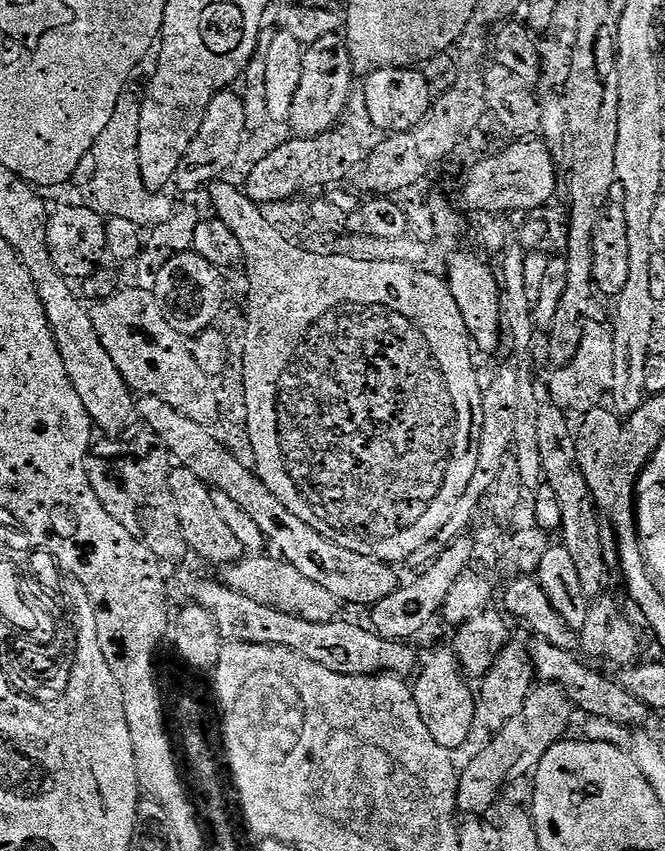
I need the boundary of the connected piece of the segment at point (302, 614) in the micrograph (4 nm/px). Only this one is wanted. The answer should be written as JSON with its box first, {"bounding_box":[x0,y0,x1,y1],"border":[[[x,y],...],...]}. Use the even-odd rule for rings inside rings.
{"bounding_box":[223,555,326,622],"border":[[[245,555],[243,558],[223,565],[223,583],[246,598],[254,598],[254,602],[262,602],[262,606],[270,606],[274,610],[282,610],[282,614],[294,614],[298,618],[306,618],[306,622],[322,622],[326,618],[324,600],[326,594],[318,582],[310,582],[304,574],[294,570],[283,559],[271,560],[268,556]]]}

